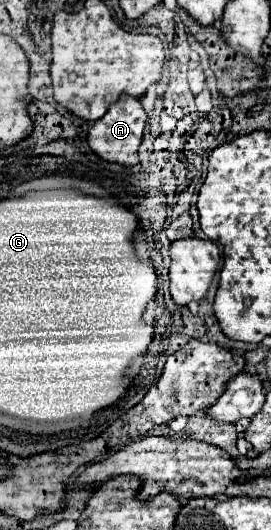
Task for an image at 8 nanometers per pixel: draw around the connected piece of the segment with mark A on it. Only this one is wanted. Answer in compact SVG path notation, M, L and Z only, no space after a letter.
M121 95L117 103L113 103L109 107L109 111L97 119L87 135L89 147L103 159L111 161L111 163L121 163L121 165L137 165L139 161L139 143L141 143L141 135L143 135L143 127L147 121L147 111L143 109L141 101L137 97L131 95Z

